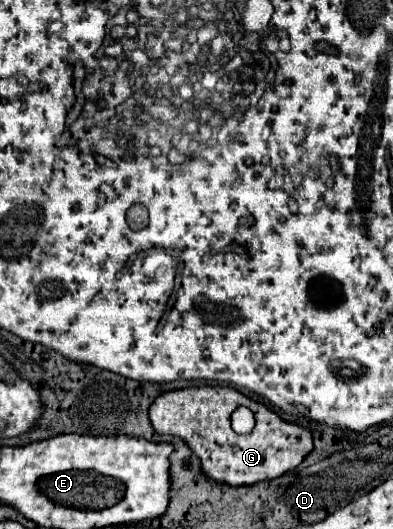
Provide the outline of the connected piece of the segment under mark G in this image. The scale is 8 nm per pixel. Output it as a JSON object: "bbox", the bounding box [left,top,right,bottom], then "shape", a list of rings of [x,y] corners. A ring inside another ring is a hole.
{"bbox":[150,386,312,486],"shape":[[[198,386],[164,392],[150,406],[150,422],[158,434],[182,438],[188,448],[196,452],[204,474],[210,480],[230,486],[248,486],[260,480],[278,478],[284,472],[294,470],[312,450],[310,430],[284,422],[262,402],[226,386]],[[238,404],[248,406],[256,414],[256,428],[252,434],[240,436],[230,428],[230,414]]]}

